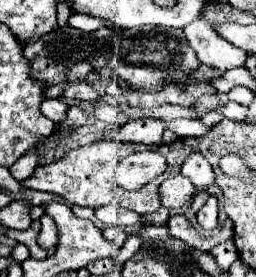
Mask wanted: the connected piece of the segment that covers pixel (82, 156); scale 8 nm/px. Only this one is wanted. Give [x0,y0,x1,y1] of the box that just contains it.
[23,140,159,214]

